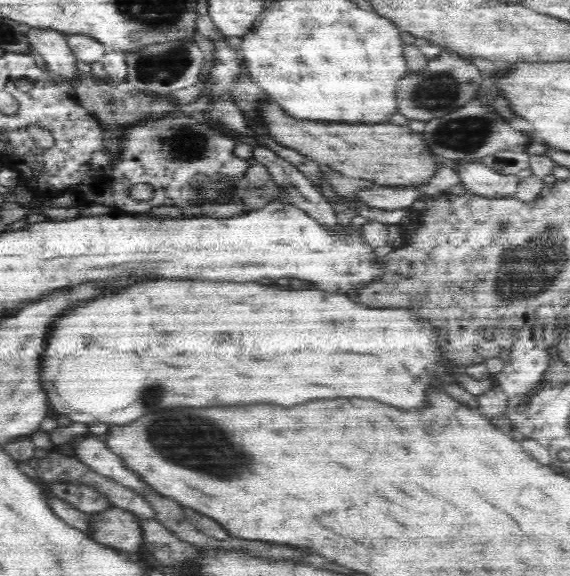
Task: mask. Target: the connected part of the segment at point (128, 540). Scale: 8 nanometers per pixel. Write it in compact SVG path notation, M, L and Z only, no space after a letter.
M110 508L87 514L86 536L116 550L137 552L142 548L141 531L134 514Z

